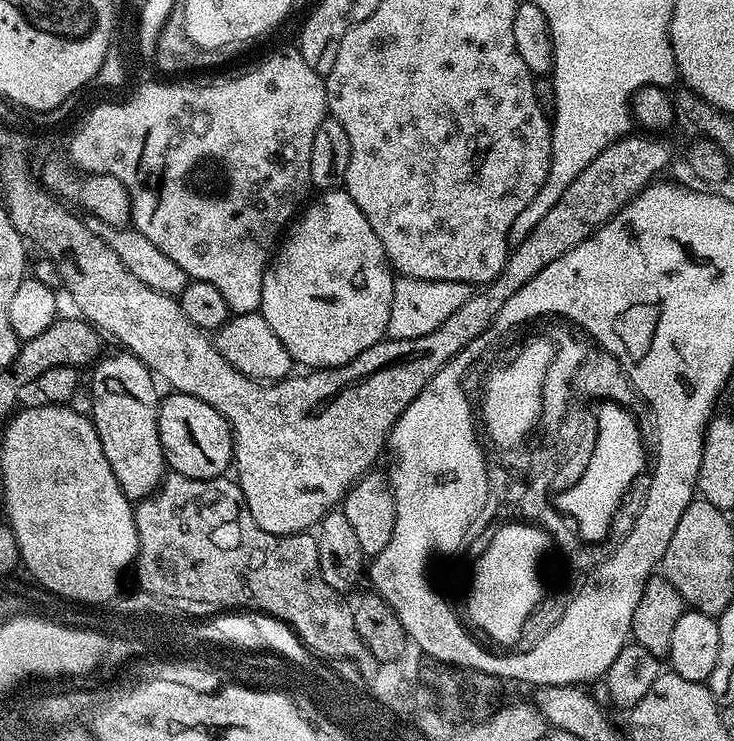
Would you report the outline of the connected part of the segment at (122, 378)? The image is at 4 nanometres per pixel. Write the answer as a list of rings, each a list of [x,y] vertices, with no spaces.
[[[116,350],[113,356],[107,356],[91,369],[90,419],[102,442],[106,460],[110,462],[110,470],[114,470],[114,478],[118,478],[129,500],[139,502],[151,496],[166,475],[158,430],[162,392],[156,389],[157,381],[147,366],[132,352]]]

